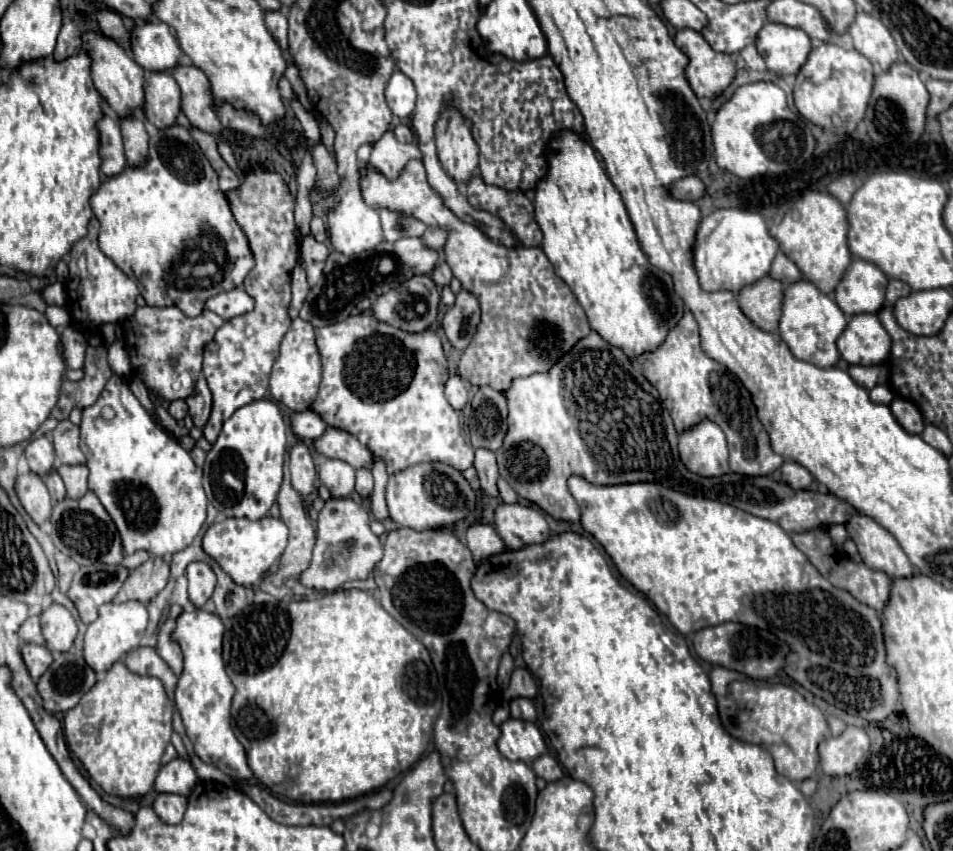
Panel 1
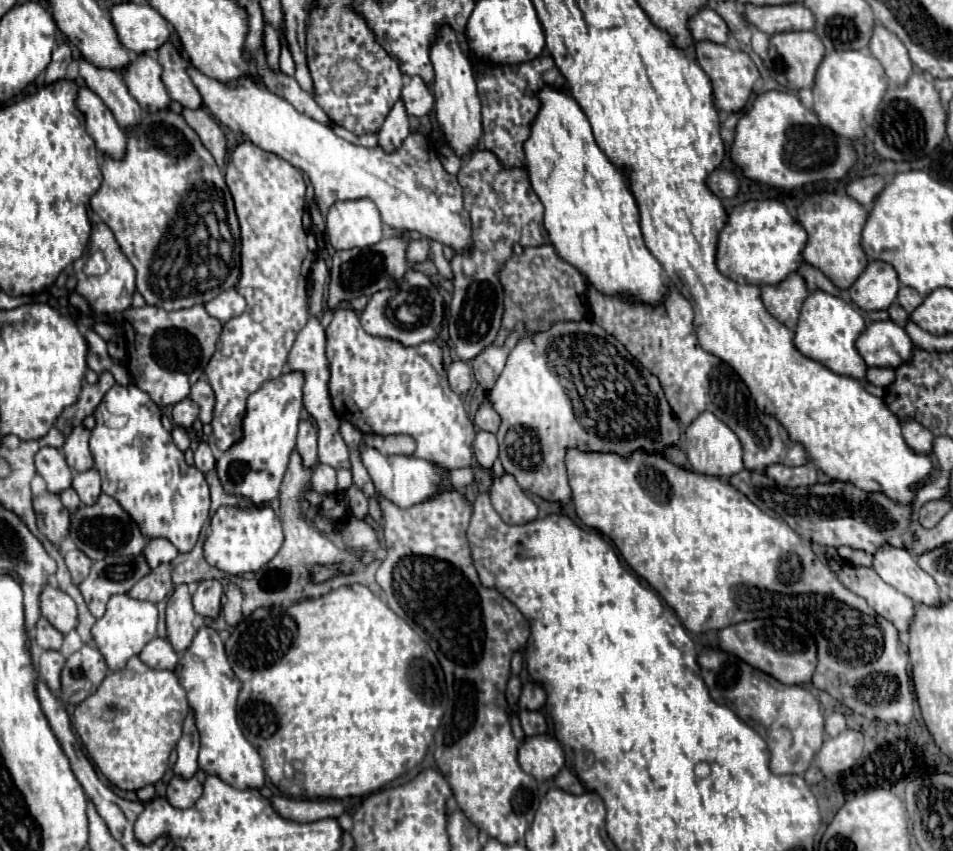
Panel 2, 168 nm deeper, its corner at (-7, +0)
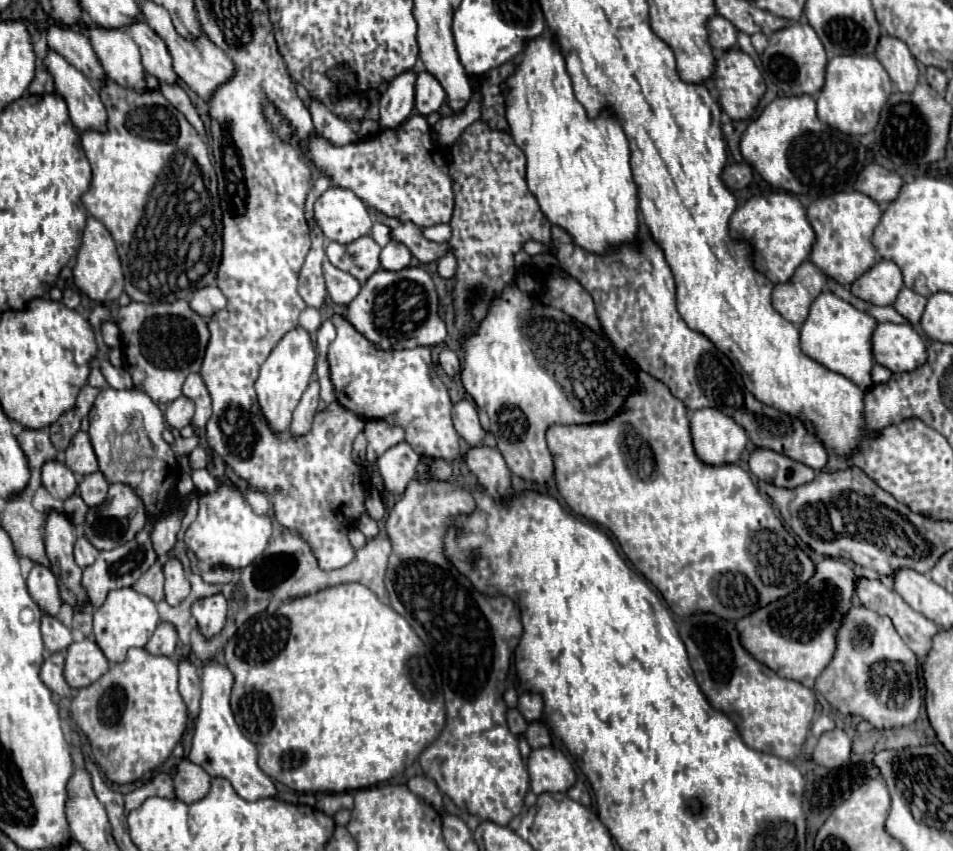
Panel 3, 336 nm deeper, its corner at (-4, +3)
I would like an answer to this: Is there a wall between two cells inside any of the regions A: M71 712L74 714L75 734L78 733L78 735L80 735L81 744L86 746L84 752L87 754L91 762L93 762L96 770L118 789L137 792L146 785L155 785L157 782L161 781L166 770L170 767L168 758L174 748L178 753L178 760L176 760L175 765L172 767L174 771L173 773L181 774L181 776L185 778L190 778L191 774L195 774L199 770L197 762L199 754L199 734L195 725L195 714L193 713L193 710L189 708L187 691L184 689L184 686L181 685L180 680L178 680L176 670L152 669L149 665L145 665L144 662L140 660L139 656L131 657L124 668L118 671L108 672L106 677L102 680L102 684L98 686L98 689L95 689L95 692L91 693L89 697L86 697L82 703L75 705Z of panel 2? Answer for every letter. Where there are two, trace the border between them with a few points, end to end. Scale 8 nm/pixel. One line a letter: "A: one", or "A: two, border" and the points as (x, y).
A: two, border (190, 709), (183, 720), (182, 734), (175, 748)

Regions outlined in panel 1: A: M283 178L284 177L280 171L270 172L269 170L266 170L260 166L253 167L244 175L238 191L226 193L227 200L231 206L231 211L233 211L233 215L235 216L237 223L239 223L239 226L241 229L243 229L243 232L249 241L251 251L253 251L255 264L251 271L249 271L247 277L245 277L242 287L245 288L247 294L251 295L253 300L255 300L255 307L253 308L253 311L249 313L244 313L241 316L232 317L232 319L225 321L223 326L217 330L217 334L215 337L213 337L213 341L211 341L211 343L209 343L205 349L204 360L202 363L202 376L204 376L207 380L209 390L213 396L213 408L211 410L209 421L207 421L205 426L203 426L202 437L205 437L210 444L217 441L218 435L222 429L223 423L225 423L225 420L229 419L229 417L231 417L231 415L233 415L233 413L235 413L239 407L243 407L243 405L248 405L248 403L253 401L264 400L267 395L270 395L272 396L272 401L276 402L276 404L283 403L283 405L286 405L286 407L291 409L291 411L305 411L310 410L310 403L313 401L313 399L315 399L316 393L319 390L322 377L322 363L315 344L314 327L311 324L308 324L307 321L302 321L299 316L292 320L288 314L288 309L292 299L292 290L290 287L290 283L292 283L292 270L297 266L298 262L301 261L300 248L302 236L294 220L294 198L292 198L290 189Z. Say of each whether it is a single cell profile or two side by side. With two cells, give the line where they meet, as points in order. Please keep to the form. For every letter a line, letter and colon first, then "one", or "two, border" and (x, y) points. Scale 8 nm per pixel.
A: two, border (292, 320), (280, 340), (279, 351), (271, 367), (267, 390), (269, 394)

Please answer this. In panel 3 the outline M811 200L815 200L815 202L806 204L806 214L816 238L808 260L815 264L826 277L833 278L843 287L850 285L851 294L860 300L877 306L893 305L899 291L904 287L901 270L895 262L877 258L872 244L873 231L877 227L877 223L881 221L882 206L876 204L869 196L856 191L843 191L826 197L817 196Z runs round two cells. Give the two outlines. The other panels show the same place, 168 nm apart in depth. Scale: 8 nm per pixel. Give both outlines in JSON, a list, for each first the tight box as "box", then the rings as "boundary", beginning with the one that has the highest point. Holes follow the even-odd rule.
[{"box":[806,191,883,287],"boundary":[[[856,191],[817,196],[811,200],[815,202],[806,204],[806,214],[816,238],[808,260],[826,277],[833,278],[843,287],[850,285],[877,261],[872,235],[877,223],[881,221],[883,208],[869,196]]]},{"box":[850,258,904,306],"boundary":[[[877,258],[874,266],[850,284],[853,296],[877,306],[890,306],[904,287],[901,270],[895,262]]]}]

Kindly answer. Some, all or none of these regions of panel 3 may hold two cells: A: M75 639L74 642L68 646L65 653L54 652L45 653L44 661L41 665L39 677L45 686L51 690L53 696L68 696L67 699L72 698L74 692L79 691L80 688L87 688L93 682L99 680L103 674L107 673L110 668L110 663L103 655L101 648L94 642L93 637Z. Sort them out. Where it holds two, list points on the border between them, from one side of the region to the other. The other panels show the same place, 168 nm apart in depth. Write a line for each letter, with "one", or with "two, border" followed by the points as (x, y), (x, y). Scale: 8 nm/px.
A: two, border (64, 653), (63, 677), (73, 692)

